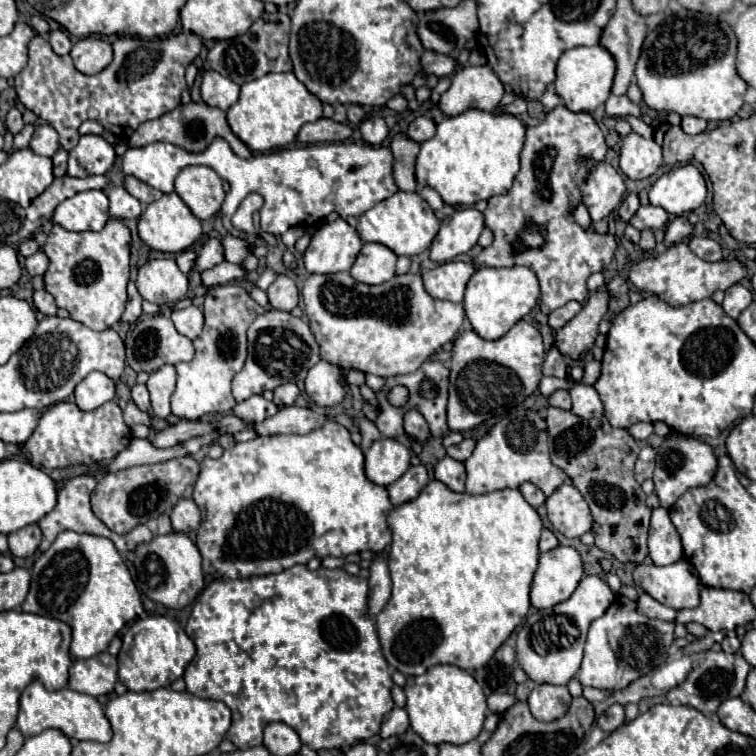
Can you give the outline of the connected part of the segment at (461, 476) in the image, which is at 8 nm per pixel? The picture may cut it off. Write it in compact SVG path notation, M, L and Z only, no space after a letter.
M445 456L443 460L437 462L435 466L435 478L443 482L447 488L453 492L463 492L465 490L465 468L459 460L453 460Z

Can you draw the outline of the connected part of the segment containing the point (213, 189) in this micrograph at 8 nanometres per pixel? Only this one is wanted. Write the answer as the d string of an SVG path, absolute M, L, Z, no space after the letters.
M205 166L183 168L175 178L175 192L199 220L215 216L225 198L221 178Z

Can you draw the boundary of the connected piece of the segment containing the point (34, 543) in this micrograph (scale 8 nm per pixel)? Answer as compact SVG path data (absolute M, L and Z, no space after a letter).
M29 524L29 526L9 534L9 550L13 556L19 556L19 558L33 556L41 538L43 536L41 536L39 524Z

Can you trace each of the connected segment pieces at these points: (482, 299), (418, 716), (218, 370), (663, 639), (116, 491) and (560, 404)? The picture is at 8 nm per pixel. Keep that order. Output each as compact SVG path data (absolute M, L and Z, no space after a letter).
M525 266L513 268L479 268L465 290L465 314L473 330L485 340L501 338L515 322L527 316L539 300L537 276Z
M439 664L429 668L423 676L409 676L405 684L411 728L429 744L465 744L479 736L487 714L485 694L475 678L451 664Z
M239 284L213 286L205 294L203 314L205 326L199 338L193 340L195 358L185 364L177 364L177 388L171 396L171 412L177 418L199 420L205 414L213 412L231 412L235 406L231 394L231 380L239 372L247 358L247 328L253 320L263 314L261 308L249 292Z
M617 596L607 612L597 618L585 642L585 656L577 678L583 686L593 686L599 690L623 690L633 680L649 674L653 668L661 666L667 658L667 650L673 642L675 622L651 620L637 612L637 604L625 596Z
M191 456L167 460L161 464L143 464L105 474L91 492L91 508L95 516L113 532L131 532L137 524L145 524L159 514L169 514L177 500L193 494L195 480L199 476L199 462Z
M557 390L555 394L549 396L549 404L551 404L551 406L557 406L557 408L571 410L571 396L569 396L567 390Z

